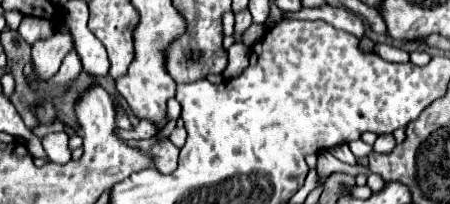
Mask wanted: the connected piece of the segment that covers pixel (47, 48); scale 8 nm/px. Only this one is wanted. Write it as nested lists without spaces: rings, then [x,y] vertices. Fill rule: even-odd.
[[[54,33],[50,39],[44,41],[36,41],[32,45],[32,61],[38,73],[40,81],[48,81],[52,79],[64,59],[64,55],[72,49],[72,37],[70,33]]]

